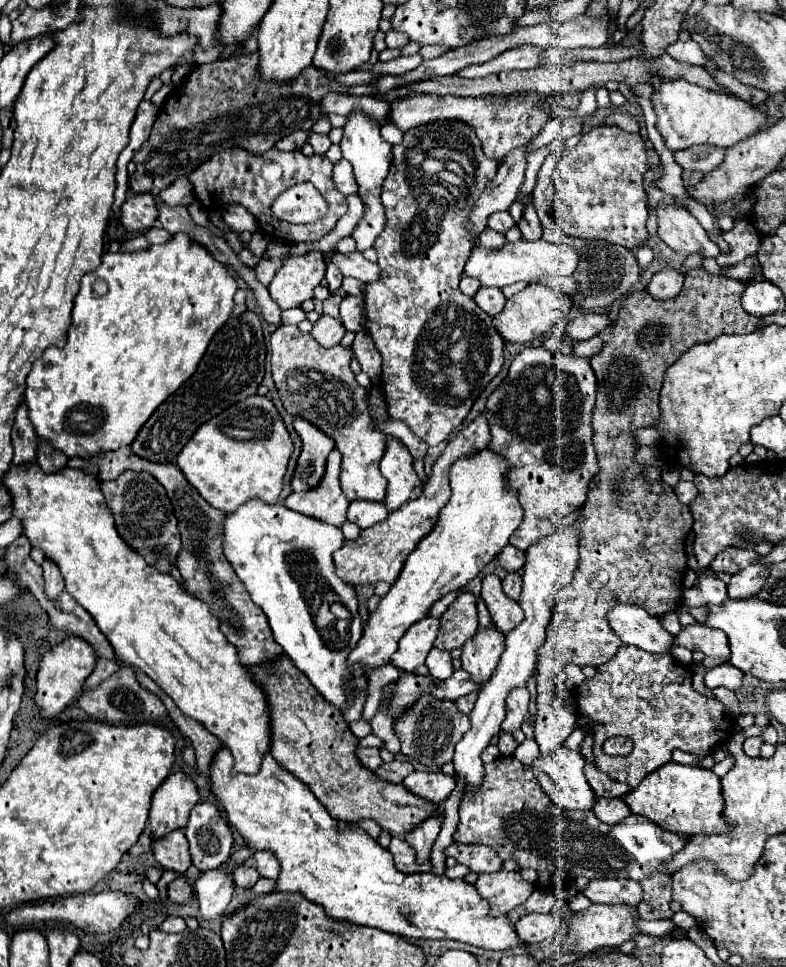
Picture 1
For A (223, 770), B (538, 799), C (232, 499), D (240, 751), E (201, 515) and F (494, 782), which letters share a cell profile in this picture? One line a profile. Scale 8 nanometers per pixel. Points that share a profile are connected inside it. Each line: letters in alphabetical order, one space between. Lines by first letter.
A
B F
C
D
E

